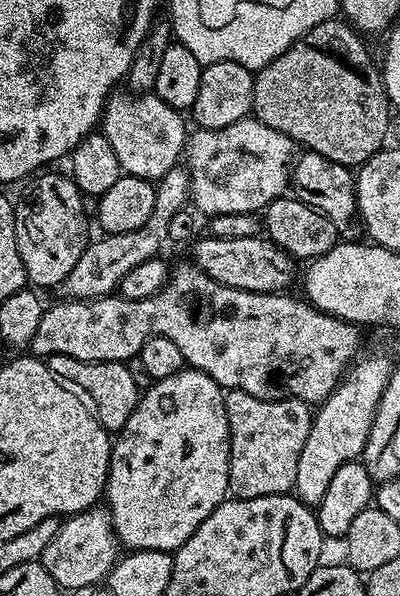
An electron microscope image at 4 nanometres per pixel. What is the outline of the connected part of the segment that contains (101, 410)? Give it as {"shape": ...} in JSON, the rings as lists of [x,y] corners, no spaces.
{"shape":[[[67,354],[48,357],[47,363],[57,379],[76,390],[89,405],[97,421],[110,434],[120,433],[121,427],[131,418],[139,399],[137,380],[128,363],[120,360],[80,360]]]}

